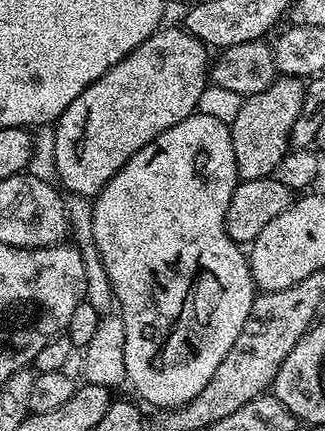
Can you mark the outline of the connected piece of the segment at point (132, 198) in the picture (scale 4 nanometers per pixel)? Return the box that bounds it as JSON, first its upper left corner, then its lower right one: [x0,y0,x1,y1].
[92,112,255,411]

